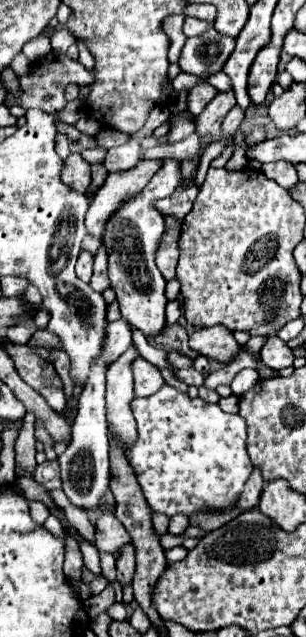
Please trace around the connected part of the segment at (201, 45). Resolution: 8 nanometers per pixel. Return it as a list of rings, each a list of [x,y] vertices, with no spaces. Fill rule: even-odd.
[[[211,27],[203,35],[187,39],[179,57],[179,65],[187,73],[195,73],[203,77],[211,73],[219,73],[221,65],[227,61],[229,53],[233,51],[233,45],[235,45],[233,37],[221,37],[221,33],[217,33]]]

